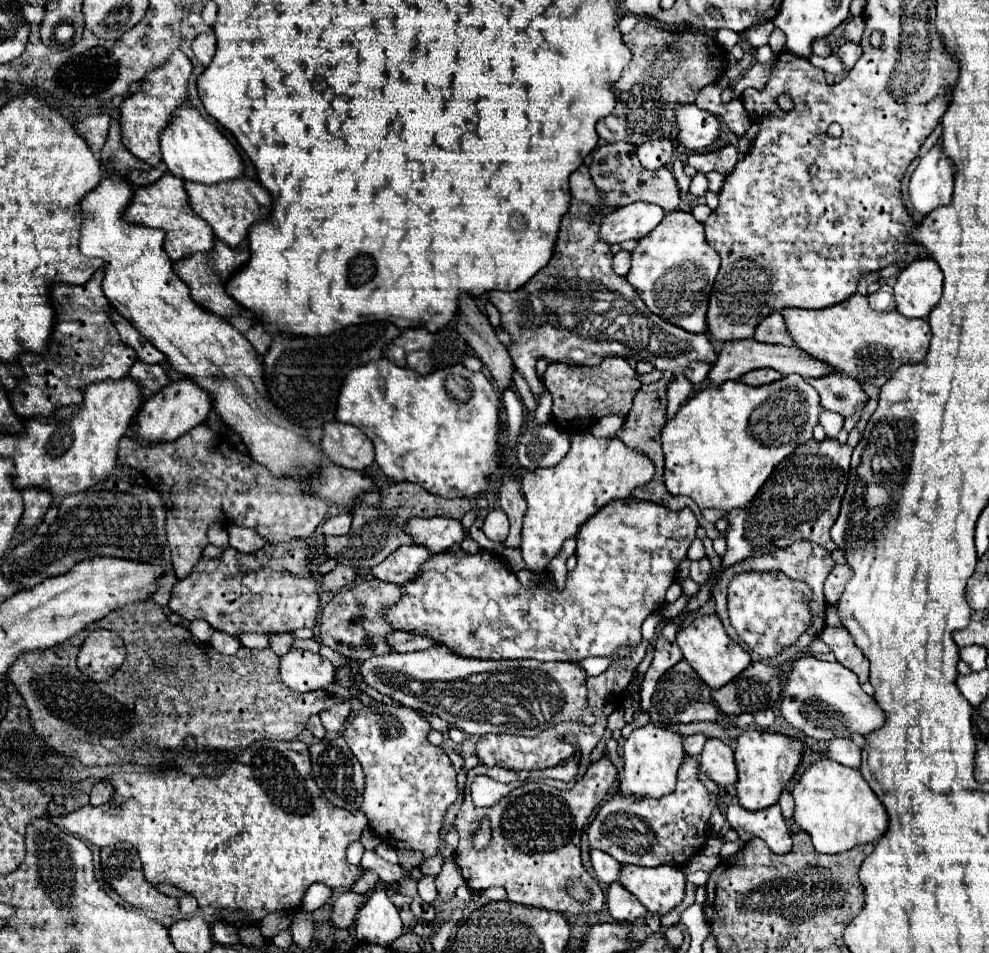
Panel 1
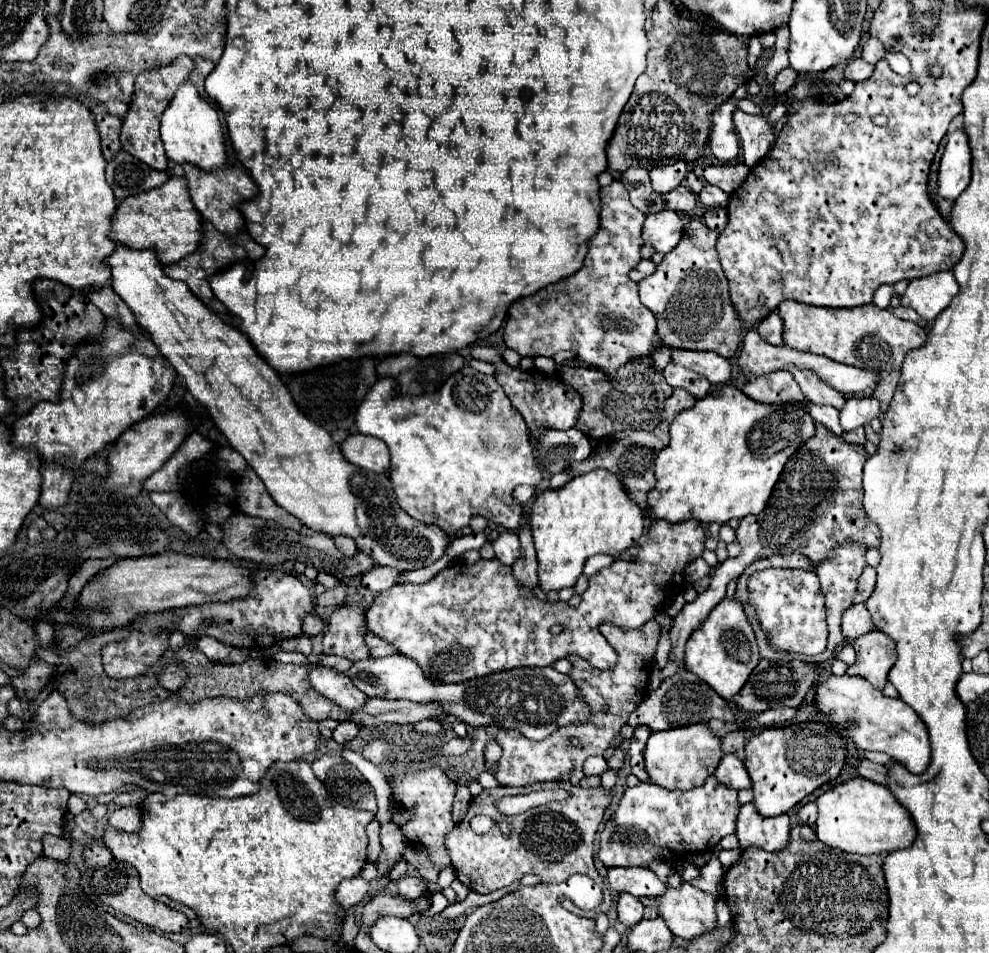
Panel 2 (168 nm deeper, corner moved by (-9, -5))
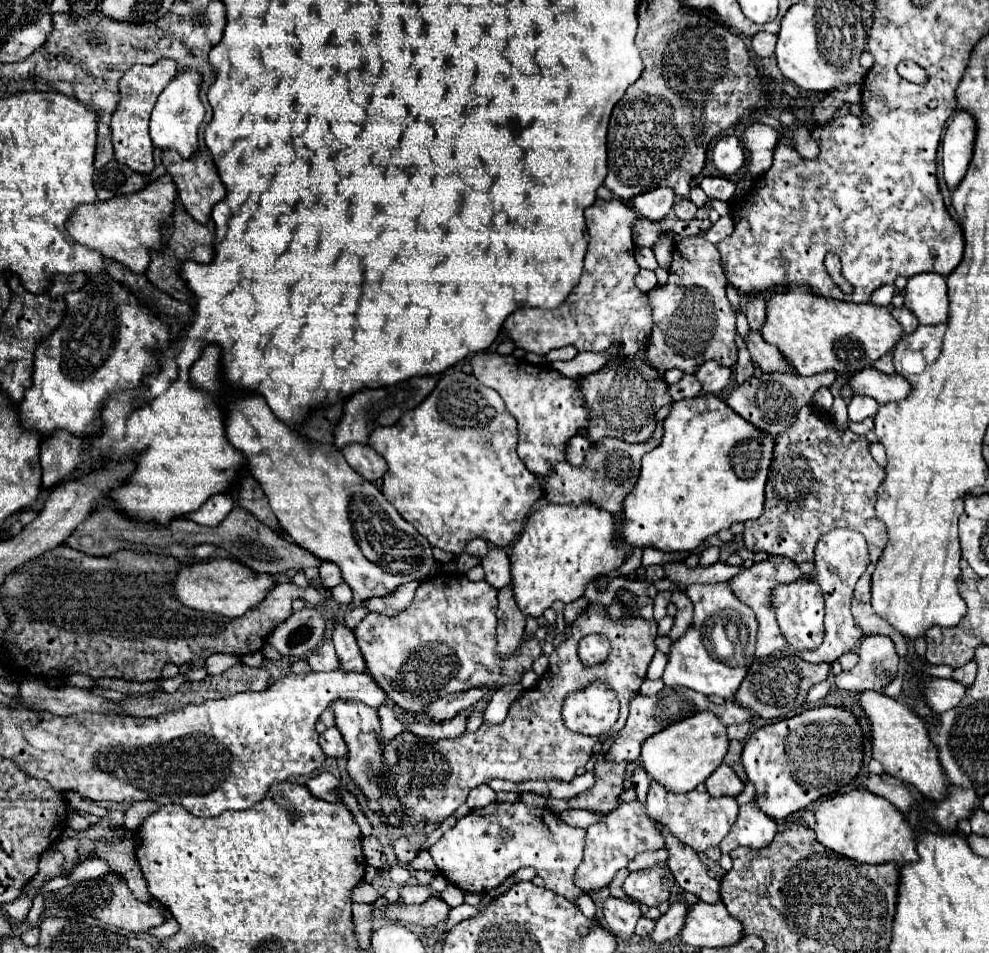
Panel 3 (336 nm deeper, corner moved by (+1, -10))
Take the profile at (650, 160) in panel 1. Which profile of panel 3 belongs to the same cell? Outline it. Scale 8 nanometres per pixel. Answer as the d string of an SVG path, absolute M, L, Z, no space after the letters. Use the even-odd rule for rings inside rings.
M660 187L646 195L638 195L638 199L632 199L632 207L636 209L636 213L648 221L666 219L672 205L674 205L674 193L668 187Z

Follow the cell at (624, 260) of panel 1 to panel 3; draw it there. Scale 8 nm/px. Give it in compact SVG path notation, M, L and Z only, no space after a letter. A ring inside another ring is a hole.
M640 269L640 273L636 275L636 283L638 283L638 287L640 287L644 293L652 291L652 289L658 285L656 273L654 273L654 271L646 271L646 269Z

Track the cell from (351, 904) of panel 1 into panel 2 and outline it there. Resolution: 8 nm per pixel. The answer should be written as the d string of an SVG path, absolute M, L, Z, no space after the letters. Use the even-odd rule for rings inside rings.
M376 894L366 902L360 918L362 918L362 926L372 926L380 916L386 916L386 914L410 918L414 912L420 914L422 910L428 910L428 908L430 908L430 902L426 898L404 900L390 894Z

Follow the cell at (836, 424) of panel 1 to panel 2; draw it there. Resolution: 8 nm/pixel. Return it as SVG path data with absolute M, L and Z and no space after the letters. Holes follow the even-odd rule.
M874 396L850 398L840 410L840 426L844 432L852 432L858 426L868 424L876 416L880 416L880 404Z

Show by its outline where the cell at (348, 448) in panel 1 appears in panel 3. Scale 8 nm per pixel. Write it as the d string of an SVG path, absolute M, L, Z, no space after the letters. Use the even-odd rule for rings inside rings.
M352 443L350 447L342 449L342 455L346 459L346 463L360 473L364 479L368 479L370 483L376 483L378 479L384 477L384 473L388 471L386 459L382 455L378 455L372 447L368 445L358 445Z

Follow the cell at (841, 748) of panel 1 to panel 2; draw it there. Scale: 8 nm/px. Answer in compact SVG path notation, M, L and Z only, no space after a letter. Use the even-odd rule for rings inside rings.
M866 758L860 760L858 772L860 772L862 778L868 778L872 782L878 782L878 784L884 784L886 782L886 768L880 766L880 764L874 764L874 762L866 760Z

